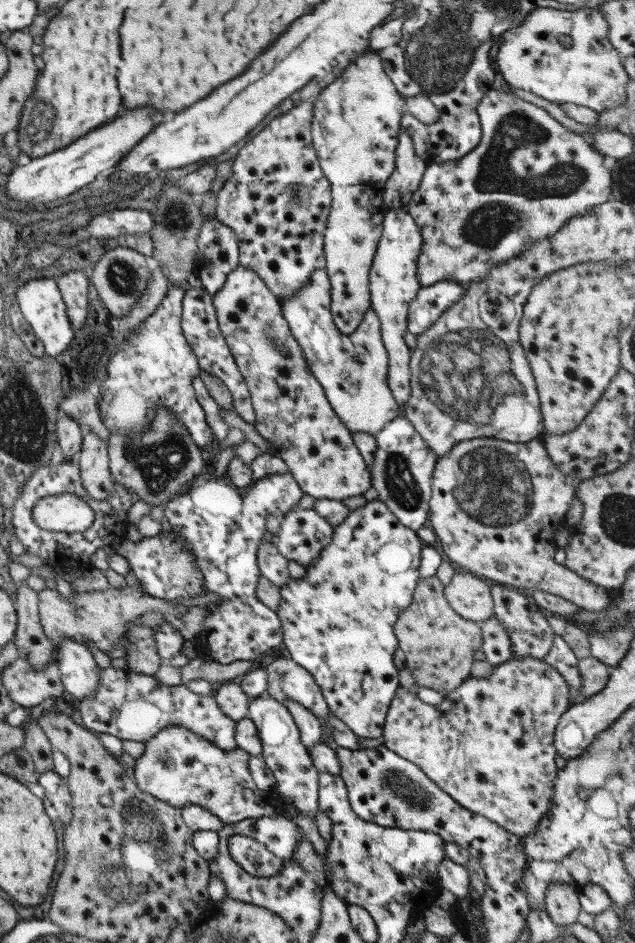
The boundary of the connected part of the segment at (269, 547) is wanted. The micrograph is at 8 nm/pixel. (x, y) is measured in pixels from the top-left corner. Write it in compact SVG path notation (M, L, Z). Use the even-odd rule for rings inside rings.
M264 539L259 547L257 566L261 574L276 586L280 587L282 584L290 582L289 561L279 554L274 545Z

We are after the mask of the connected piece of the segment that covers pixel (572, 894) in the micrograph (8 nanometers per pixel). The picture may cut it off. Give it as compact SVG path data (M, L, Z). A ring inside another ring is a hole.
M550 884L545 896L545 910L556 926L572 926L578 920L581 904L575 884Z

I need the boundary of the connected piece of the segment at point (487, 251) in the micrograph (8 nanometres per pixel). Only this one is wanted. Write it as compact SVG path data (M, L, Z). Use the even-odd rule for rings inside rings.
M494 89L484 95L477 106L477 111L482 134L484 134L482 142L476 146L476 150L471 150L462 158L427 165L420 186L413 192L412 200L406 206L406 210L420 227L423 238L421 253L418 256L418 279L423 287L432 286L443 281L453 281L458 284L482 281L490 275L490 270L496 264L504 264L508 260L514 260L514 258L522 256L532 244L556 234L570 218L576 218L580 214L590 214L596 206L612 199L612 175L610 170L602 164L604 156L594 149L594 146L588 142L586 137L575 134L562 126L560 122L548 114L547 110L538 108L532 102L520 100L520 98L516 98L515 94L506 94L506 92ZM504 172L508 172L512 178L516 176L516 182L510 184L510 190L504 190L500 186L496 188L496 176L506 176Z

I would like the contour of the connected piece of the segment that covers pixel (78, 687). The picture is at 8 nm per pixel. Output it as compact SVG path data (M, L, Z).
M64 640L53 650L59 676L66 691L77 699L92 698L100 686L100 669L86 645Z

